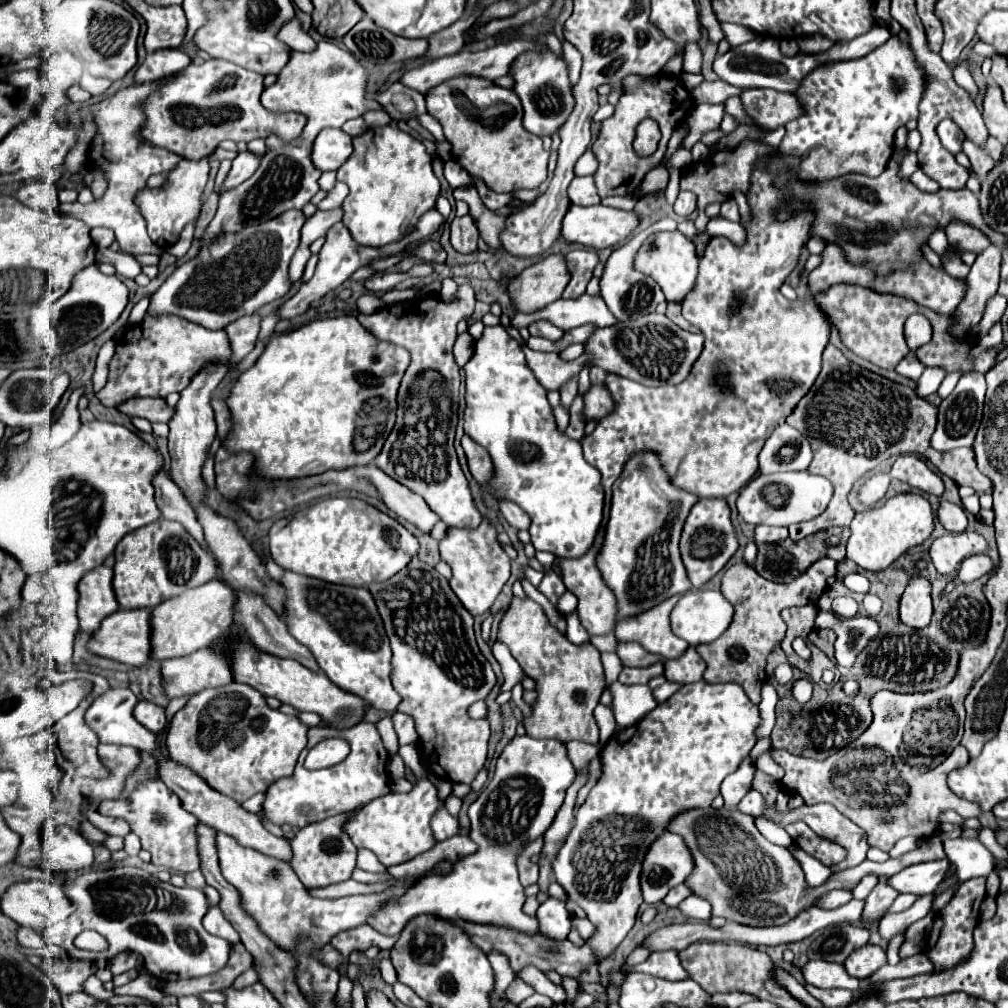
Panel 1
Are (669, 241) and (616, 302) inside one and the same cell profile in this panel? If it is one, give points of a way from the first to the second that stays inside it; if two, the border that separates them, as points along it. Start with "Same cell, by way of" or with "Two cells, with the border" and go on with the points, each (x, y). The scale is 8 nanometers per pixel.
Two cells, with the border (643, 242), (634, 259), (635, 268), (651, 275), (651, 278), (654, 278), (655, 282), (659, 283), (666, 301)

